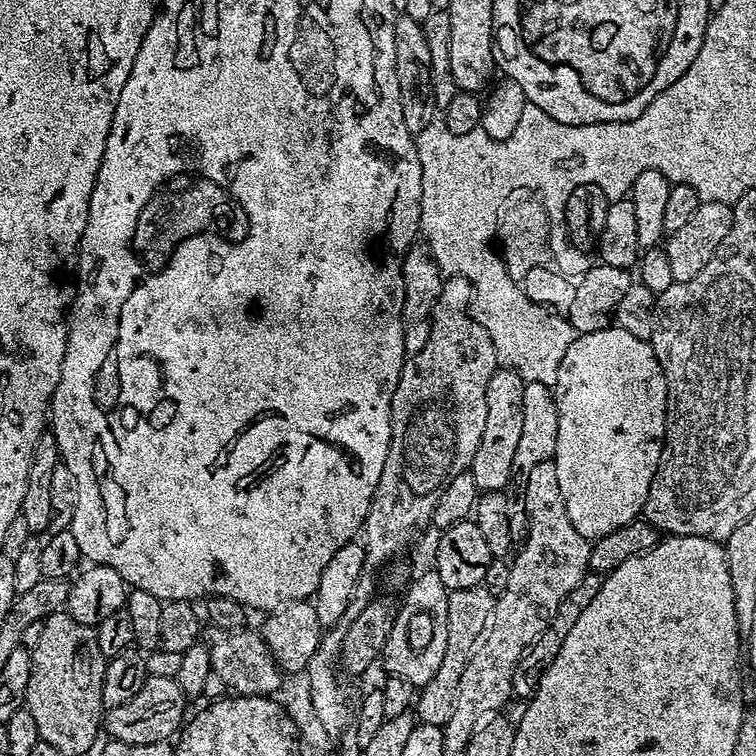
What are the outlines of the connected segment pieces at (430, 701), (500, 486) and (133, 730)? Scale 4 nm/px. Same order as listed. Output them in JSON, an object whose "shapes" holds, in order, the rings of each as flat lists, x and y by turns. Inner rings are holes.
{"shapes":[[[482,586,448,592,446,654,442,654,442,663,434,673,434,678,423,684,415,697,414,716,419,723,443,728,446,722,450,722,450,714,454,714,454,702,458,698,458,682,462,682,462,670,466,670,466,662,470,662,472,651,475,650,480,635,488,625,495,604,496,597]],[[497,367,486,386,486,427,482,429,482,442,474,450,471,474,474,486,481,493,504,492,512,483,514,454,522,435,522,390,525,380,512,368]],[[148,675,146,682,142,682,142,690,138,690,138,694,130,698,130,702,122,702,122,706,114,706,103,713,102,728,111,739,118,742,145,744,171,741,185,723,184,703,186,703,184,691,180,689,175,678]]]}

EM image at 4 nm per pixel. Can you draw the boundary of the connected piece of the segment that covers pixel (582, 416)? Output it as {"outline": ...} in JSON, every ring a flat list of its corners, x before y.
{"outline":[[613,326,585,336,577,335,558,368,554,395,558,410,558,446,554,457,558,470,558,486,562,490,562,498,566,502,566,514,570,514,574,530,578,530,582,538,594,542,606,534,614,534,614,530,622,530,622,526,626,526,643,513,646,494,650,494,650,482,654,480,658,461,664,449,664,427,668,421,668,383,651,343,642,338,634,338,634,334,626,334,626,330]]}

